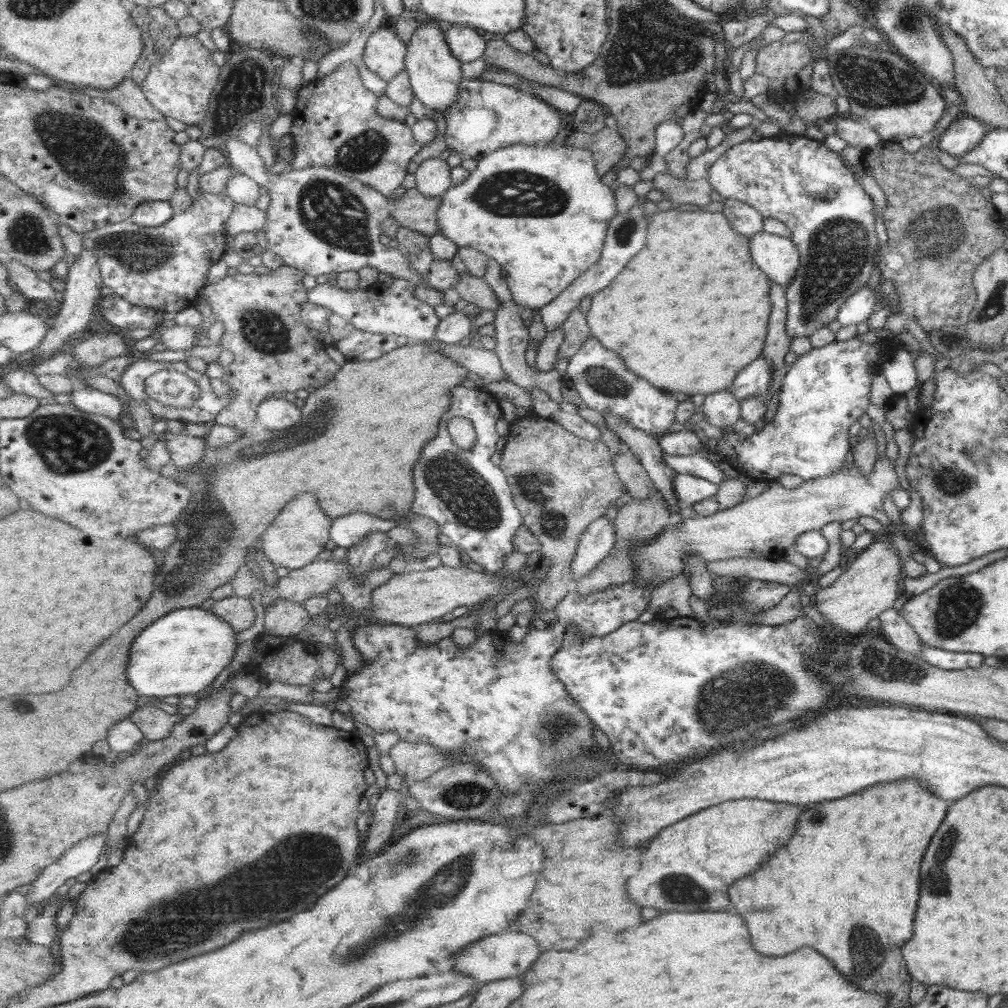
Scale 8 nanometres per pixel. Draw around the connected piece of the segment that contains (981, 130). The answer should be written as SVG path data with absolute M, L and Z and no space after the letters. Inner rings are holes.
M963 114L937 136L933 146L950 156L961 157L979 144L988 129L982 121Z

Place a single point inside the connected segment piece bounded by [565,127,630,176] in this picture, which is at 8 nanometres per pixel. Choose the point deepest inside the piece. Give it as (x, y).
(609, 147)

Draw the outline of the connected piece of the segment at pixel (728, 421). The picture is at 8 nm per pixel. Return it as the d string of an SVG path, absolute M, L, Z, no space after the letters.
M718 391L704 396L700 411L710 424L721 429L734 426L736 420L741 418L740 403L734 400L731 391Z

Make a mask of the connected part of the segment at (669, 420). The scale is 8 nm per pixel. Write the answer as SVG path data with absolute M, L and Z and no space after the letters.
M590 337L588 344L584 344L582 350L570 360L569 369L563 375L563 380L570 388L578 390L588 408L604 416L608 412L622 415L648 434L666 436L670 432L668 428L678 422L679 402L676 396L630 371L624 356L606 348L598 337Z

